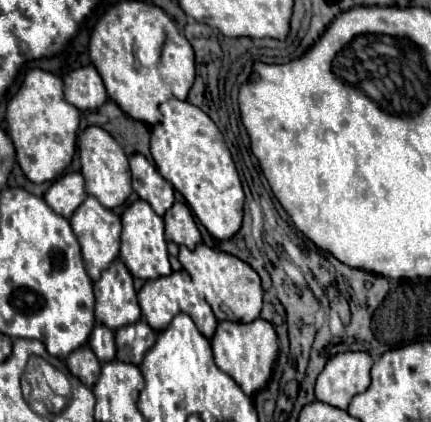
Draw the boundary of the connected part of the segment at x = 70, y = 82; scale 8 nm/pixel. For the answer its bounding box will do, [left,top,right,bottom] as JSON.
[65,66,107,110]

